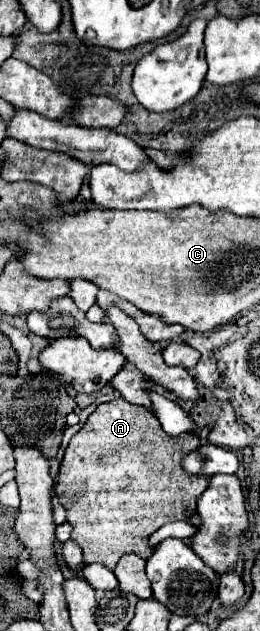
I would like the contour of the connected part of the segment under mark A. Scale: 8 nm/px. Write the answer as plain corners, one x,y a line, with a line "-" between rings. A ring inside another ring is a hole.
124,397
100,403
96,407
66,447
56,485
56,495
68,513
66,521
72,525
72,539
82,547
84,563
102,563
108,569
114,569
118,559
126,553
136,553
142,559
150,559
152,551
148,547
148,535
168,521
186,519
188,513
194,513
198,497
208,487
208,477
190,475
180,463
184,455
196,451
198,447
200,439
194,433
180,435
176,439
164,435
158,419
150,411
134,407

